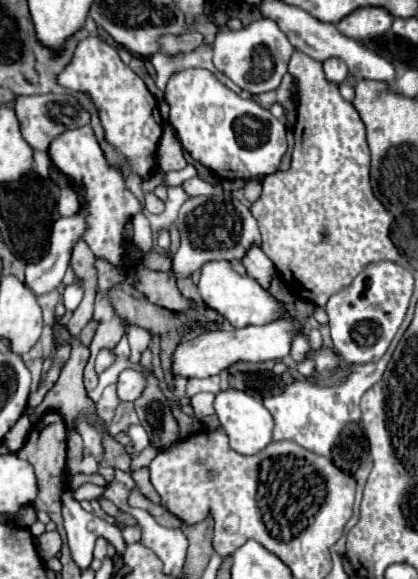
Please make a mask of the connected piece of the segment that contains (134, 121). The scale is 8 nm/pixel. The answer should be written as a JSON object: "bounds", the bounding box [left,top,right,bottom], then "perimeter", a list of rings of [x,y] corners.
{"bounds":[56,36,162,178],"perimeter":[[[98,36],[80,40],[70,64],[56,76],[56,82],[72,92],[88,94],[92,104],[98,108],[98,118],[108,144],[128,160],[132,172],[136,172],[140,178],[152,174],[152,170],[158,166],[156,150],[162,136],[162,116],[156,98],[148,92],[142,78],[120,60],[114,46]]]}

